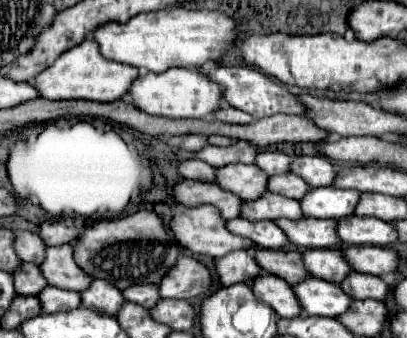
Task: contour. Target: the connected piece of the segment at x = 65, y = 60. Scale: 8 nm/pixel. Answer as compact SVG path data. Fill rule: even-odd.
M84 40L82 44L64 52L54 66L40 72L32 80L32 84L38 88L40 96L44 96L48 100L84 98L84 100L96 100L96 102L114 102L118 98L122 98L124 94L128 94L128 90L136 78L138 78L138 68L106 60L100 54L96 40Z

